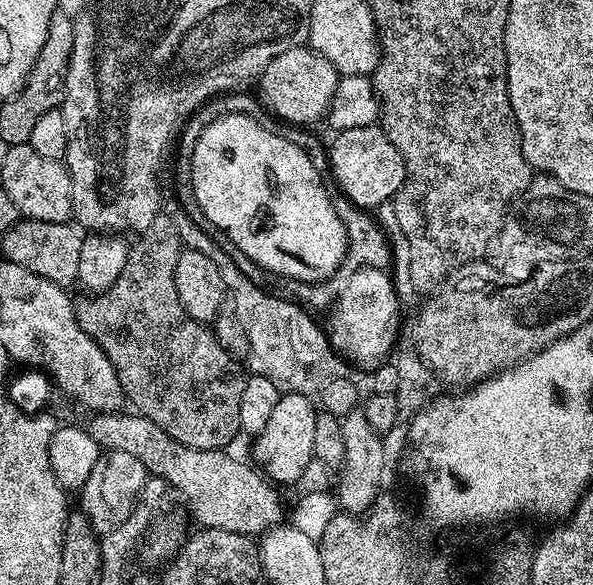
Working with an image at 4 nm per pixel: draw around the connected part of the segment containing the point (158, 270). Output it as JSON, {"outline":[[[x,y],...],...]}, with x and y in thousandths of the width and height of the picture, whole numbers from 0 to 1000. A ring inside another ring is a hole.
{"outline":[[[268,366],[256,379],[256,386],[250,386],[245,397],[231,405],[233,419],[228,415],[219,426],[219,439],[209,455],[209,462],[202,462],[202,475],[196,475],[196,482],[189,482],[189,489],[182,489],[182,496],[153,504],[145,513],[132,513],[125,540],[132,545],[132,556],[142,564],[142,571],[148,571],[157,581],[175,598],[175,605],[189,619],[194,627],[196,639],[201,643],[201,653],[207,663],[211,682],[221,691],[226,689],[224,703],[234,711],[250,715],[256,721],[263,721],[263,728],[270,728],[270,735],[277,735],[297,756],[304,756],[319,766],[334,766],[339,771],[354,771],[359,766],[379,768],[384,759],[391,757],[400,745],[405,745],[408,730],[405,728],[405,679],[411,675],[411,660],[415,658],[417,638],[410,636],[368,636],[368,615],[374,615],[374,629],[381,629],[381,607],[384,598],[378,598],[378,591],[371,591],[371,585],[361,576],[359,559],[349,557],[327,547],[310,530],[310,523],[304,516],[304,503],[297,503],[297,448],[307,432],[307,409],[304,400],[297,400],[297,386],[290,386],[290,379],[278,369]],[[344,694],[371,694],[374,696],[374,711],[327,711],[327,704],[334,704]]]}

